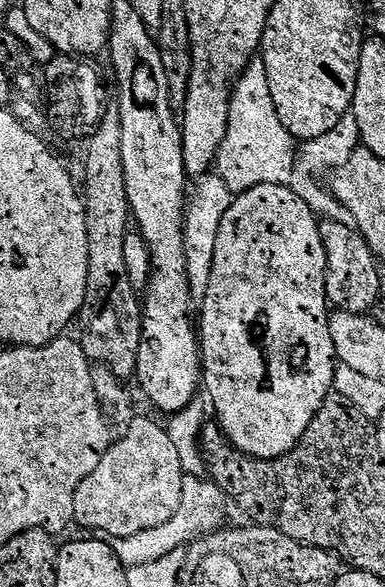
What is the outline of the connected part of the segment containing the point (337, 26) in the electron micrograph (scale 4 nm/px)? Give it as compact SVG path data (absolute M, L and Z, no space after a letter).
M267 16L261 58L268 71L269 89L281 123L300 142L321 139L352 108L357 87L359 53L365 40L365 25L355 17Z

